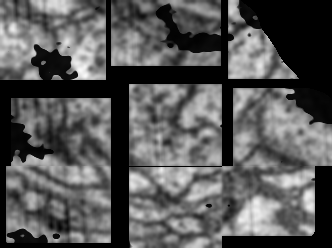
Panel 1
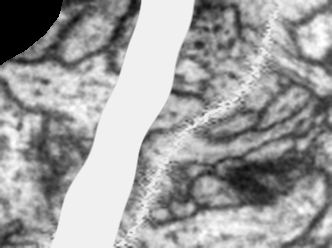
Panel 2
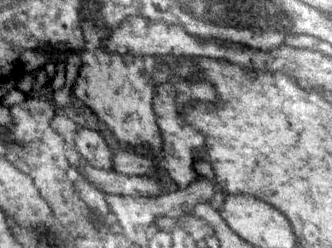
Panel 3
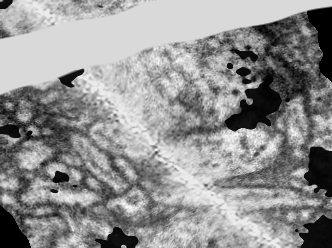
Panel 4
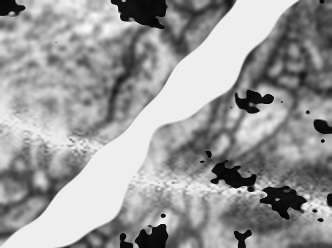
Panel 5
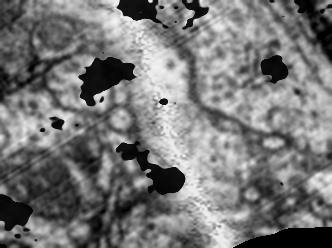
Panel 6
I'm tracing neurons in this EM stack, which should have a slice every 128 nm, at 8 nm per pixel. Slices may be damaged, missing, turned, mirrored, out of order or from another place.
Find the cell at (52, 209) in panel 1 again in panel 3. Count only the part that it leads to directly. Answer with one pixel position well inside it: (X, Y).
(161, 246)

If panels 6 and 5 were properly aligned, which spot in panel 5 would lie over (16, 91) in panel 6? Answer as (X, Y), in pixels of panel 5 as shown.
(330, 107)

